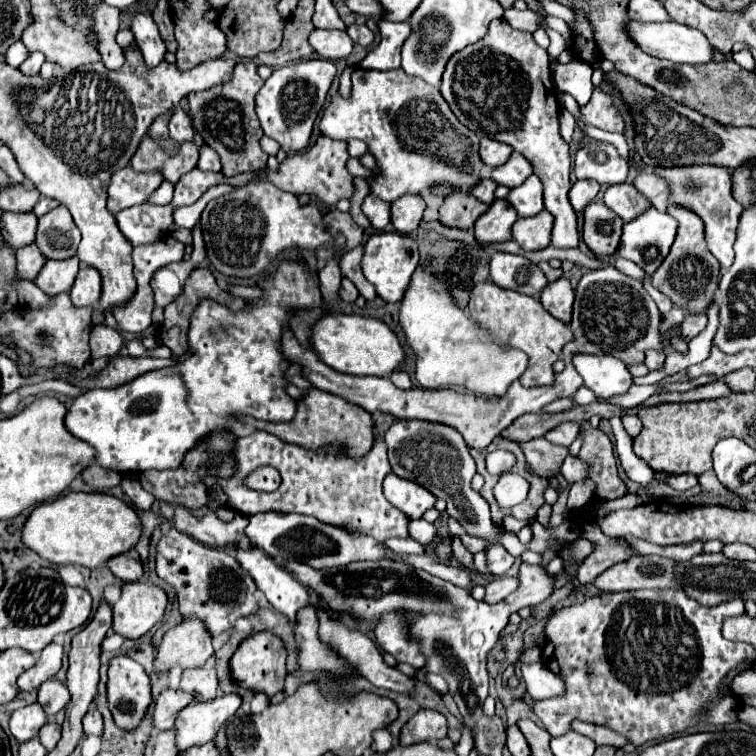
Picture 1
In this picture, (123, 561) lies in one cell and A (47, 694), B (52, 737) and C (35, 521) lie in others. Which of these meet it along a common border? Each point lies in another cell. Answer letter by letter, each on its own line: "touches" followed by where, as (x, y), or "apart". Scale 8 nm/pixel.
A: apart
B: apart
C: touches (119, 554)

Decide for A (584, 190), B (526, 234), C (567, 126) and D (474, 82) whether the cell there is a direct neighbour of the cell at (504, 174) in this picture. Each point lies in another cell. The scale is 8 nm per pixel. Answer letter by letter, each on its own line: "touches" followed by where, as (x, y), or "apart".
A: apart
B: apart
C: apart
D: touches (525, 158)

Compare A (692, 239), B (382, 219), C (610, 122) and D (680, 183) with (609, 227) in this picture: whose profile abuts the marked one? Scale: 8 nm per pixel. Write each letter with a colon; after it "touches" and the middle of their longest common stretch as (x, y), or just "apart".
A: apart
B: apart
C: apart
D: apart

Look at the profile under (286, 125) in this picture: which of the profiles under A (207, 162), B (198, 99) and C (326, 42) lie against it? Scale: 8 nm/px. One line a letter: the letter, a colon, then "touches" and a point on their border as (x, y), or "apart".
A: apart
B: touches (255, 109)
C: touches (326, 58)

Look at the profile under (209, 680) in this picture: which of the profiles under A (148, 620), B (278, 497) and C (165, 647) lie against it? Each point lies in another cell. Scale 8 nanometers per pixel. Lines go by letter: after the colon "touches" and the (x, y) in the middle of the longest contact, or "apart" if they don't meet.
A: apart
B: apart
C: touches (193, 667)

